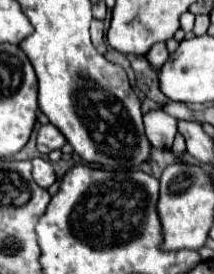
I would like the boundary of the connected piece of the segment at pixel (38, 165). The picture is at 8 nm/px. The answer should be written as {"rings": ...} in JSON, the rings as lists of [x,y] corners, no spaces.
{"rings":[[[39,157],[33,159],[33,179],[35,179],[43,189],[49,189],[49,187],[57,181],[51,163],[45,161],[45,159],[39,159]]]}

